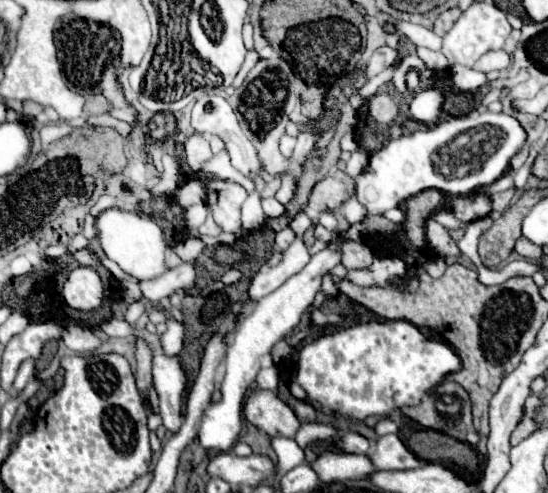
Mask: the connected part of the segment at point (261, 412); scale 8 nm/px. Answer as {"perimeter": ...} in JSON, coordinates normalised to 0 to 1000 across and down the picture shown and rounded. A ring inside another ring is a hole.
{"perimeter":[[[469,789],[447,813],[447,850],[484,874],[491,886],[527,886],[535,890],[549,866],[538,838],[498,797]]]}

